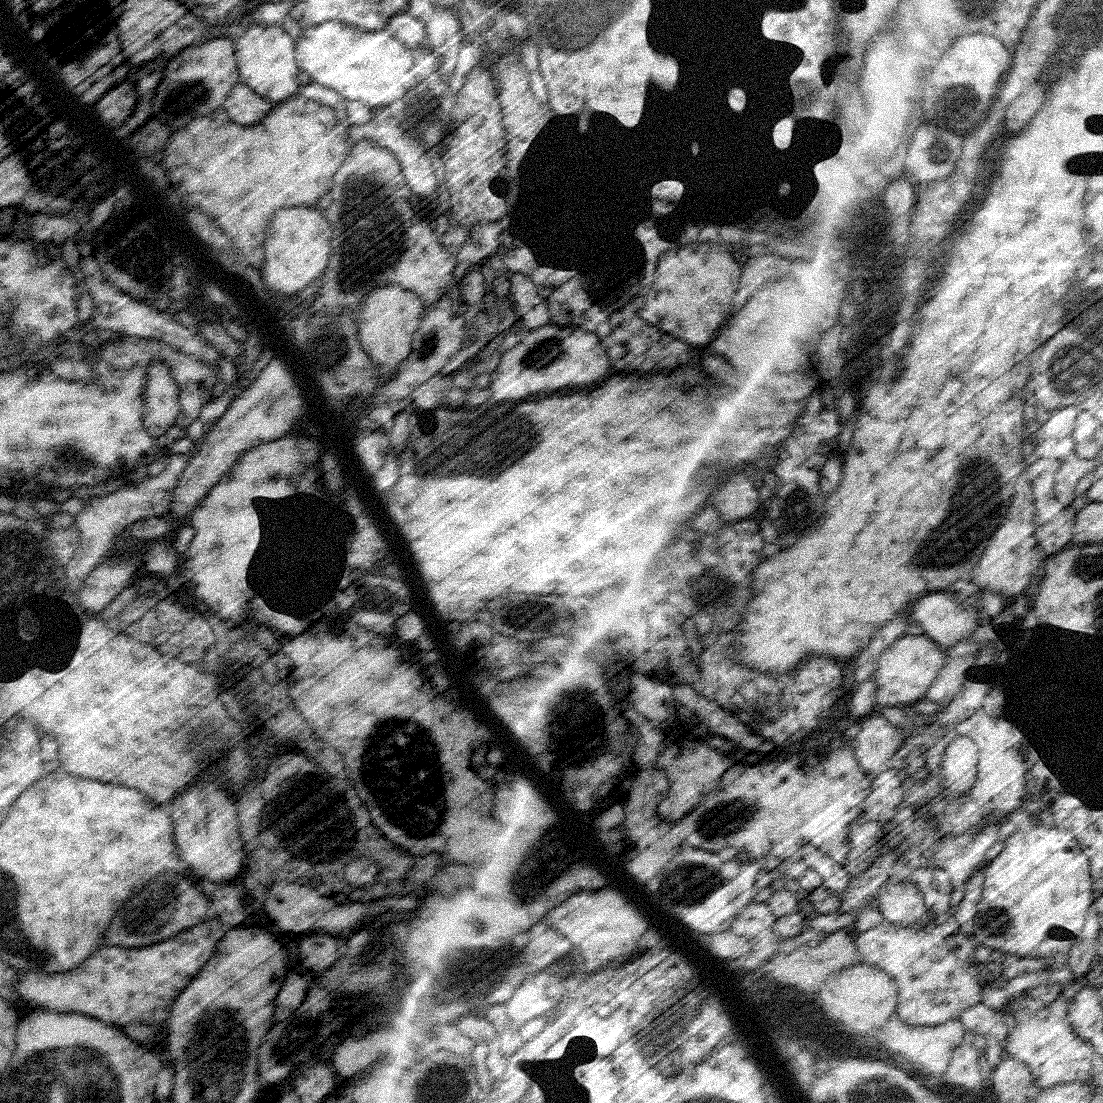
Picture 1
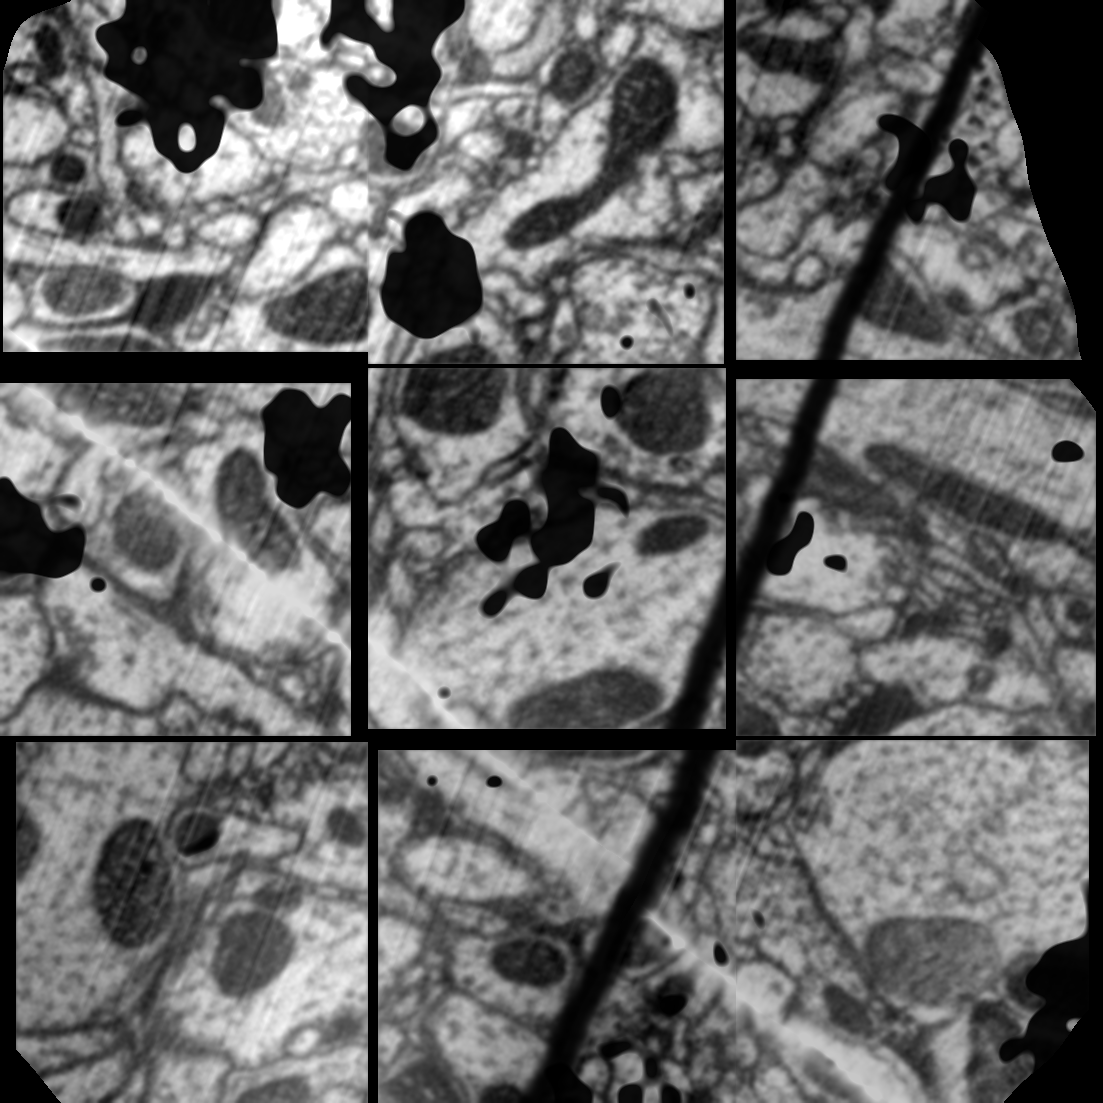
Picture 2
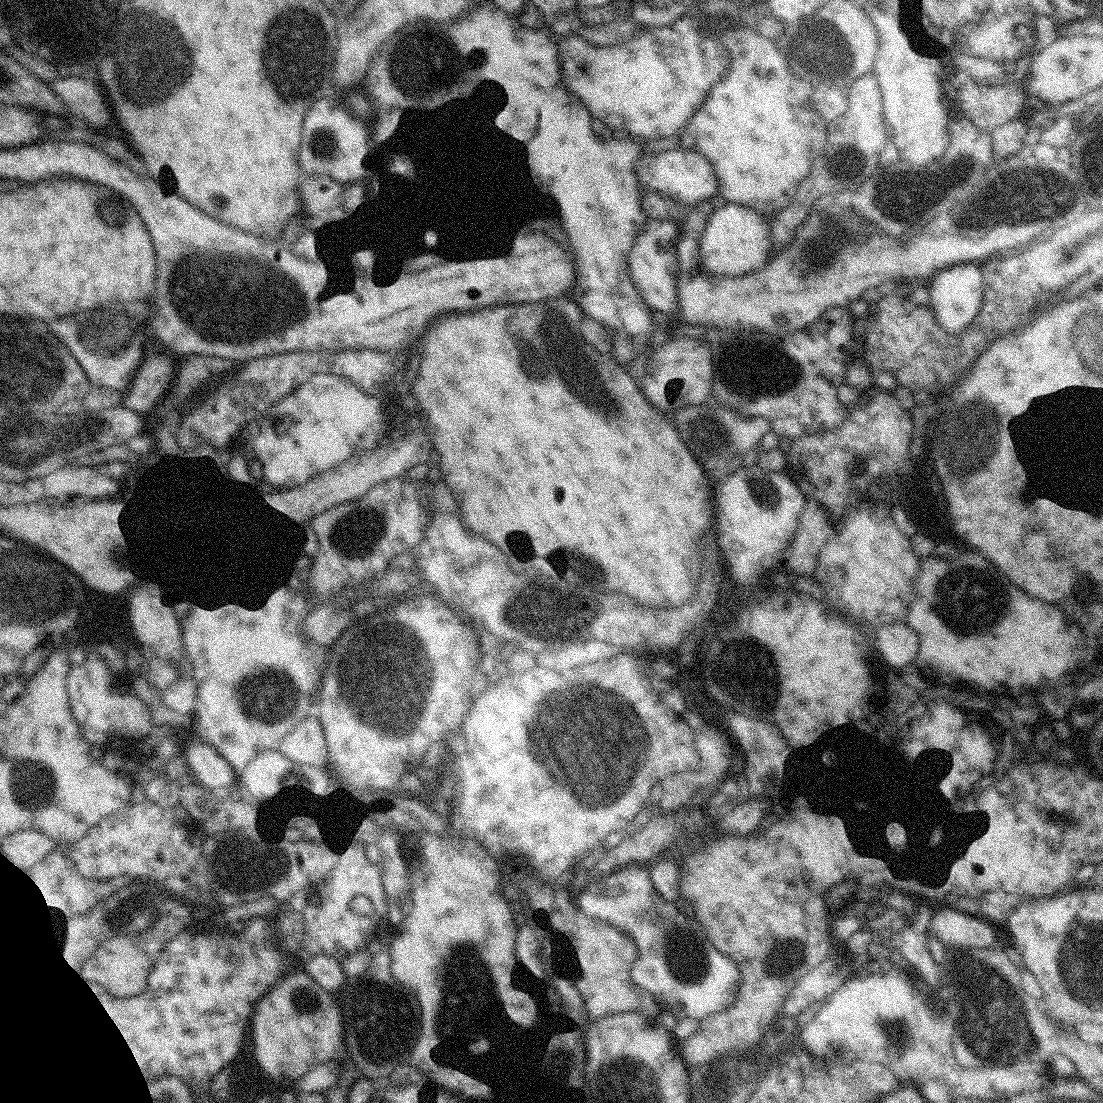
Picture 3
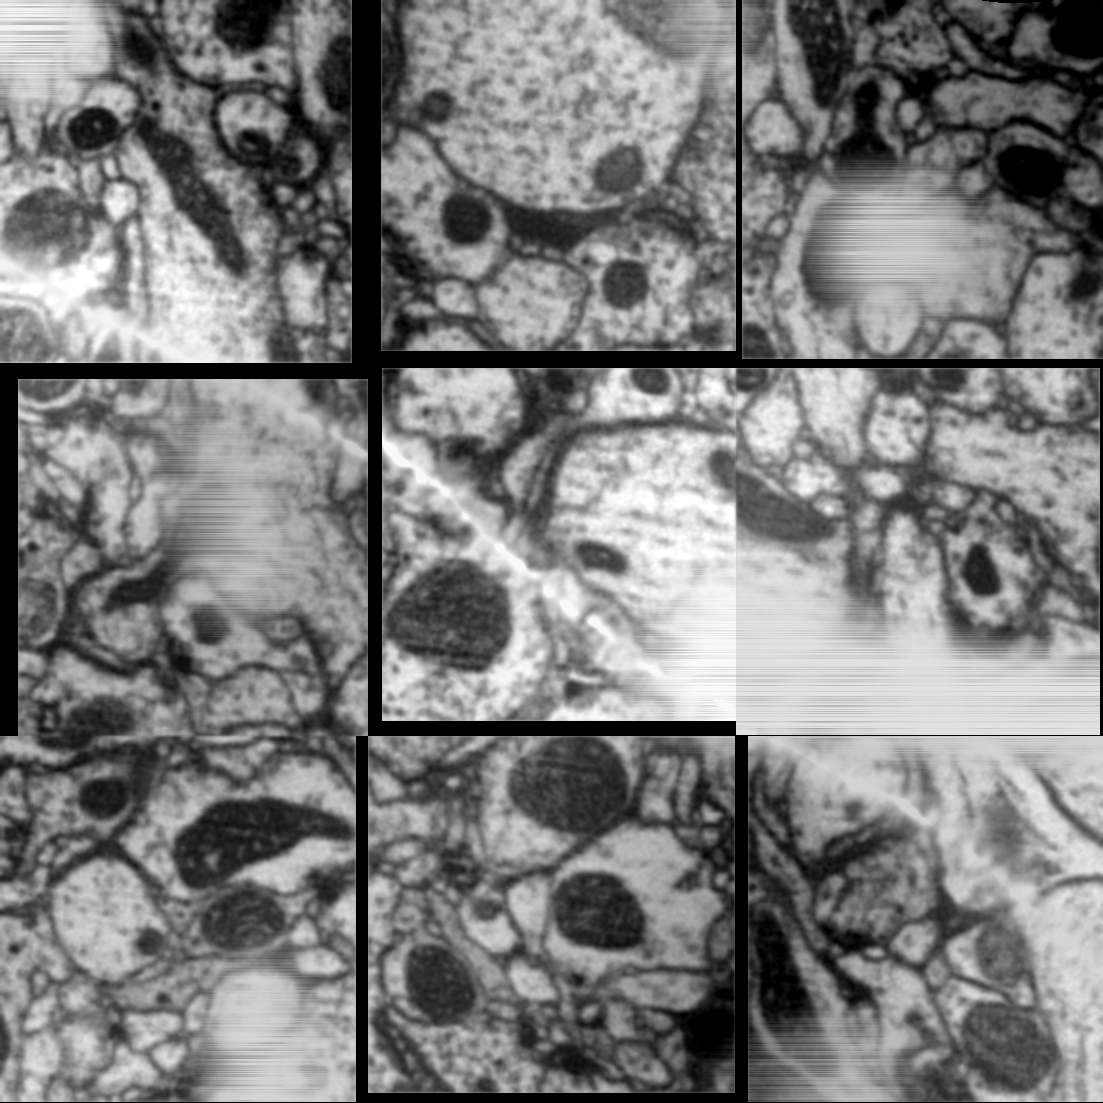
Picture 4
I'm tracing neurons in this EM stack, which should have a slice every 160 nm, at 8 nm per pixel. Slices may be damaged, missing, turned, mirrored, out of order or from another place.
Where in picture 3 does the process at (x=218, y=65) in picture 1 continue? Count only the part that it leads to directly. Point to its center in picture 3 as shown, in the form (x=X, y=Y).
(x=837, y=44)

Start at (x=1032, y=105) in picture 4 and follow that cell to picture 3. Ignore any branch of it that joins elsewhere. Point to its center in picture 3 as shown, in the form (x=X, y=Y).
(x=915, y=112)

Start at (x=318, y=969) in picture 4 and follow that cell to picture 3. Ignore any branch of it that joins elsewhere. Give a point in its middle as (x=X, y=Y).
(x=327, y=973)

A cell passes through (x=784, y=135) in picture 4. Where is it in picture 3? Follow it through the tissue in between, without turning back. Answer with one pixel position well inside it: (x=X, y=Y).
(x=956, y=294)

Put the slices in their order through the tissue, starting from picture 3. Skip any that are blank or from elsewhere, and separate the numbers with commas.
3, 4, 2, 1

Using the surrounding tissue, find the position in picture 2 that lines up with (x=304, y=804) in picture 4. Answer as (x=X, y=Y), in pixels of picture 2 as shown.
(x=621, y=195)

